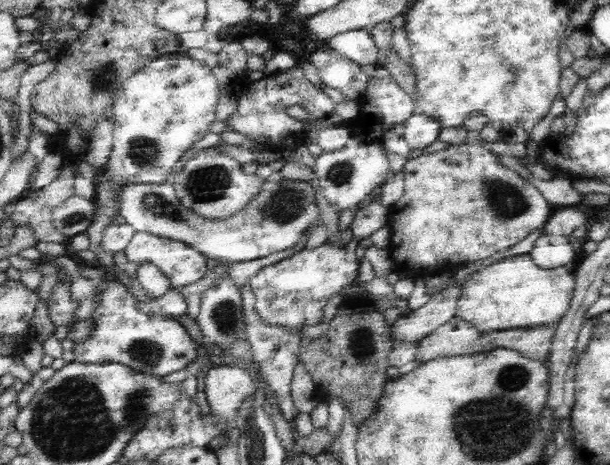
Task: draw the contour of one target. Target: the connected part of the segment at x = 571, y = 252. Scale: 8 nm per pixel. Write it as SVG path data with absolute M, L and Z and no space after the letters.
M541 235L530 252L534 262L543 269L567 266L576 261L577 254L566 236Z

